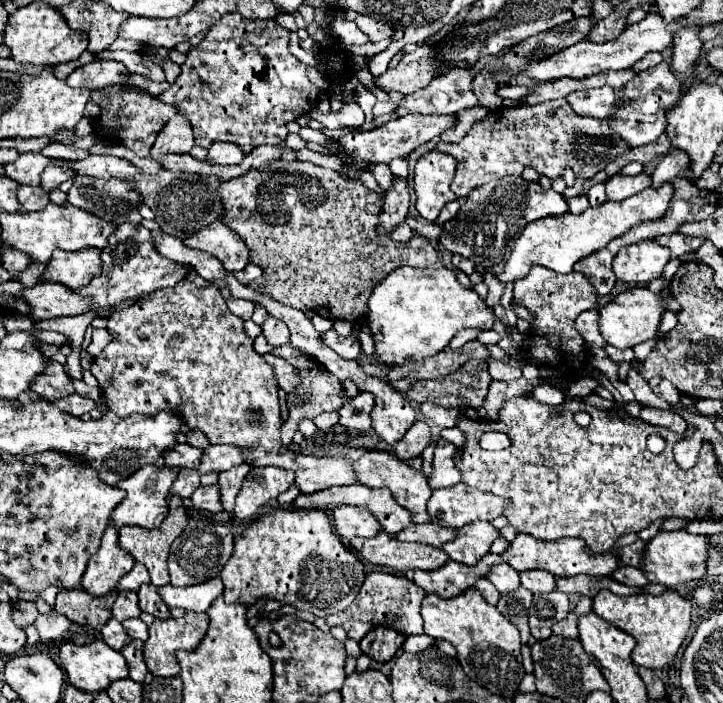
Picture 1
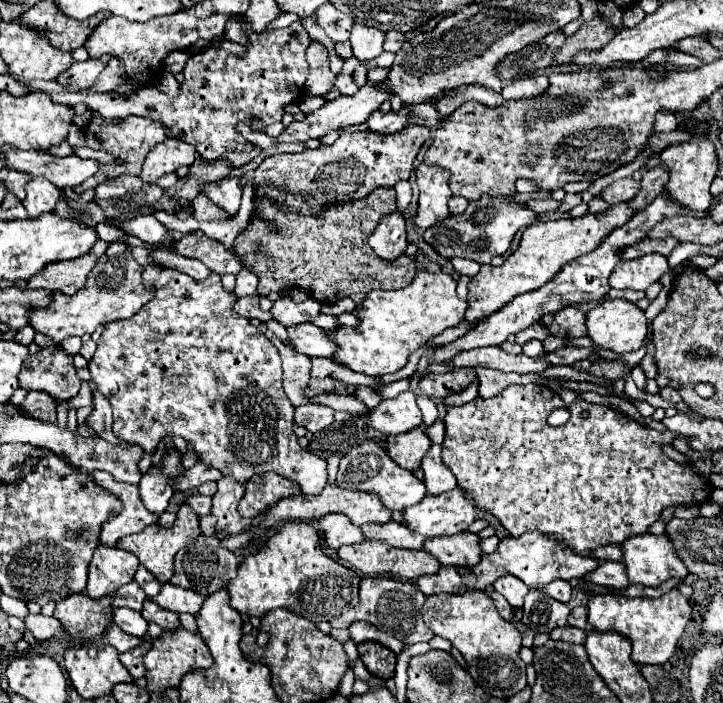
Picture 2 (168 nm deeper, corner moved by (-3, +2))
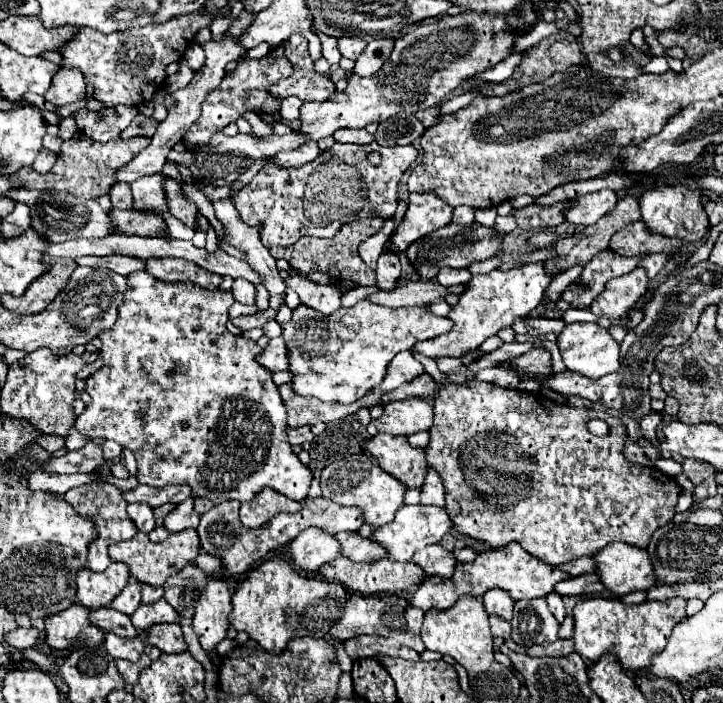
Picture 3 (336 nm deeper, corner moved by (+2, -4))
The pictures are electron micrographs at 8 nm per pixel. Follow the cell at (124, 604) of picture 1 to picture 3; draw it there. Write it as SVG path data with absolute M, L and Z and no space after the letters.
M130 576L126 588L112 600L110 606L112 606L114 610L118 610L118 612L124 612L124 614L132 616L134 610L140 606L140 586L142 586L142 584L140 584L134 576Z

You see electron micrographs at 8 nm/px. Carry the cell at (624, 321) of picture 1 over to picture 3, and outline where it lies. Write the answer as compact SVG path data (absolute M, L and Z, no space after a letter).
M574 322L574 324L566 326L566 330L562 330L562 334L558 334L558 348L560 348L562 362L566 364L566 370L592 378L592 380L596 380L604 374L616 372L620 368L620 362L618 362L620 344L610 336L608 328L602 328L598 324Z

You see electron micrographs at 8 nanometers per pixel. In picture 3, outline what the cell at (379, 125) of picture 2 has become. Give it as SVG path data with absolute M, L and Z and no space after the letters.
M342 128L334 132L334 140L340 144L370 144L374 140L372 134L366 130L352 130L352 128Z

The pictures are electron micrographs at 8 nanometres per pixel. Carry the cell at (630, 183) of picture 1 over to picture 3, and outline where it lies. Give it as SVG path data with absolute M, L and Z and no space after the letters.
M600 190L576 198L570 206L564 206L562 214L566 222L574 226L588 226L588 224L596 224L602 216L606 216L616 206L616 202L618 198L614 190Z

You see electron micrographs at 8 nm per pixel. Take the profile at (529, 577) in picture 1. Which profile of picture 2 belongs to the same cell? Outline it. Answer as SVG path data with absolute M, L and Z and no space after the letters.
M555 580L547 584L547 588L541 588L541 592L547 592L547 596L559 600L559 602L569 602L571 598L571 584L565 580Z

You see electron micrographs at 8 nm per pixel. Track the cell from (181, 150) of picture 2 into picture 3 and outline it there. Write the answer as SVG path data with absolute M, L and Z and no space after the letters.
M154 174L154 176L146 176L146 178L138 178L138 182L132 184L132 194L134 194L134 210L140 212L156 212L162 214L168 210L166 206L166 196L162 190L164 184L164 174Z

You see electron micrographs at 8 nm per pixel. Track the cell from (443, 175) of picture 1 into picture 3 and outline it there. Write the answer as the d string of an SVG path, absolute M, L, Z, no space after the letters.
M410 194L404 220L384 248L400 254L418 238L446 226L450 218L452 218L452 208L436 194Z

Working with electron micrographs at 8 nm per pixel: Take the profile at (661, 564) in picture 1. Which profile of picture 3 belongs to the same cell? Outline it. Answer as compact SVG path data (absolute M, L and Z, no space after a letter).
M614 542L602 548L592 558L596 562L596 574L600 576L600 582L616 596L626 596L636 590L648 590L656 584L646 550Z

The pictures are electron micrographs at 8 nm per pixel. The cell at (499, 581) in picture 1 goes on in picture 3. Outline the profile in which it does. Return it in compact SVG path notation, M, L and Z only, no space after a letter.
M490 590L482 596L482 602L484 602L488 616L500 616L502 620L512 618L514 602L506 590Z

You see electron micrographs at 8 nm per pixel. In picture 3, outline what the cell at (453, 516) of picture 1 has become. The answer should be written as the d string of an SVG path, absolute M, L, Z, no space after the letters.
M416 504L416 506L402 506L394 520L388 522L386 526L382 528L376 528L372 532L372 540L382 544L382 548L388 552L388 558L394 560L394 562L408 562L414 554L414 550L418 548L424 548L424 546L430 546L430 544L438 544L440 538L450 532L452 528L452 522L446 514L444 508L436 508L436 506L422 506L422 504Z

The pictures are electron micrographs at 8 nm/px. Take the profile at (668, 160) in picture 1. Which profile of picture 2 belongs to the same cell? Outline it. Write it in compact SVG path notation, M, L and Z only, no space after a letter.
M655 166L655 168L647 170L641 180L641 192L629 202L629 206L641 210L647 204L651 204L659 196L659 192L663 192L667 180L669 180L669 174L663 166Z

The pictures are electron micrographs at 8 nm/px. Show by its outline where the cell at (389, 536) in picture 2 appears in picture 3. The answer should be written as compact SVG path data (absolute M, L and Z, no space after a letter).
M356 532L336 534L336 540L342 546L342 556L352 562L374 562L386 556L386 550L370 538L362 538Z

